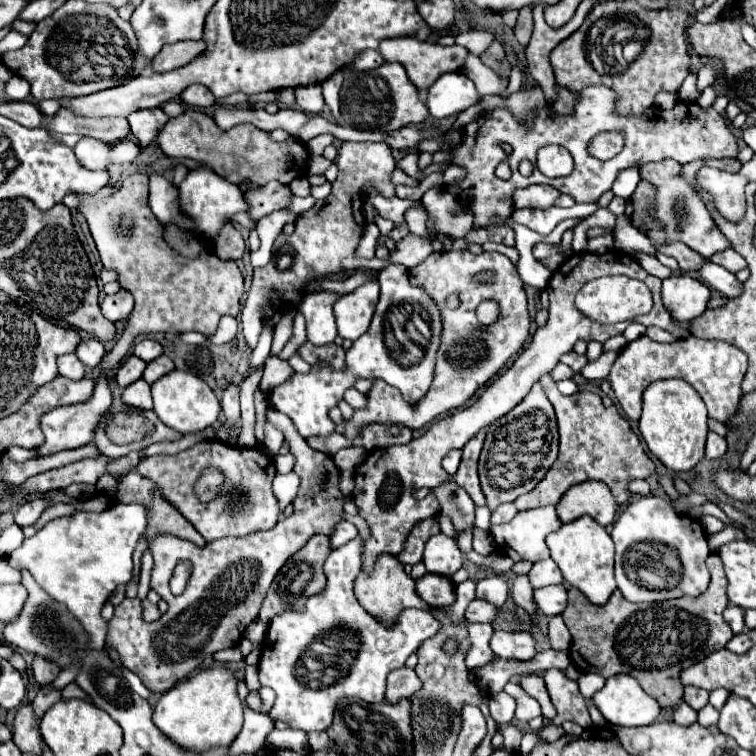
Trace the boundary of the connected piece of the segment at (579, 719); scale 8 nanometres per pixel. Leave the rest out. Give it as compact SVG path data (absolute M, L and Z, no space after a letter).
M546 670L544 684L546 684L548 694L552 698L552 704L558 712L556 718L552 720L556 726L560 726L564 722L576 722L582 728L592 726L586 700L580 694L578 684L574 680L568 680L564 676L564 672L560 672L560 670Z

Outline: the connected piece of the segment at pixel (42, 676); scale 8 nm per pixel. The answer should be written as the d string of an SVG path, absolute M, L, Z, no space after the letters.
M36 656L36 658L34 658L34 662L32 662L32 672L34 672L36 682L42 686L42 684L52 682L52 680L58 676L60 666L58 666L56 662L52 662L52 660L46 660L46 658Z

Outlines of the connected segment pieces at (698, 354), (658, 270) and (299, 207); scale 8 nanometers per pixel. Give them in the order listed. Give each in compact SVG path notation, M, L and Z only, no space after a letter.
M640 336L618 352L618 358L608 374L608 382L612 384L615 398L620 402L626 417L638 420L642 412L642 390L650 382L662 378L682 378L690 382L702 396L708 408L708 416L726 424L728 416L734 414L738 400L742 396L740 382L746 374L746 366L748 366L746 354L742 354L742 350L730 346L728 342L688 336L674 344L658 344L648 336Z
M638 252L638 254L634 254L634 258L638 258L642 268L652 276L658 276L658 278L670 278L672 276L672 270L666 268L664 264L660 264L660 260L656 256L648 256L648 254Z
M292 196L292 200L290 200L292 204L286 208L286 210L290 210L290 212L294 212L296 216L300 216L302 212L306 212L306 210L310 210L312 206L314 206L314 198L312 196L306 196L306 198L300 198L300 196Z

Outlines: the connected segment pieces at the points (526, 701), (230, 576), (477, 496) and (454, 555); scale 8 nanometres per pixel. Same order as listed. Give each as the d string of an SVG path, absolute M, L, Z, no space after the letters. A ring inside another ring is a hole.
M508 682L508 684L504 686L504 692L508 692L508 694L516 700L516 716L514 716L516 720L528 722L528 720L540 716L540 706L538 706L538 702L536 702L530 694L526 694L518 684Z
M268 404L268 422L278 426L284 434L284 442L290 446L296 458L294 472L302 484L294 498L294 514L282 518L274 528L266 532L254 532L242 538L220 538L206 546L196 546L176 536L158 536L152 542L154 570L152 590L168 604L168 612L156 622L132 620L132 600L124 600L116 606L114 618L108 622L106 648L114 648L122 664L132 670L150 692L168 692L180 678L190 676L198 666L200 658L210 656L216 650L234 648L252 620L258 618L262 600L276 578L278 570L296 554L312 536L332 536L338 522L344 520L344 494L340 492L340 470L332 456L312 450L306 440L298 434L290 418ZM180 560L190 560L192 576L186 590L174 596L168 588L168 576Z
M482 430L478 436L474 436L462 448L462 452L464 452L462 462L460 462L458 472L454 474L456 484L462 486L470 494L470 498L474 500L476 506L486 506L486 498L484 498L480 478L478 478L478 456L480 456L480 450L482 450L482 444L484 444L484 436L486 436L486 430Z
M436 534L426 542L424 566L428 572L452 576L456 570L462 568L462 564L464 564L464 558L454 538L446 534Z

